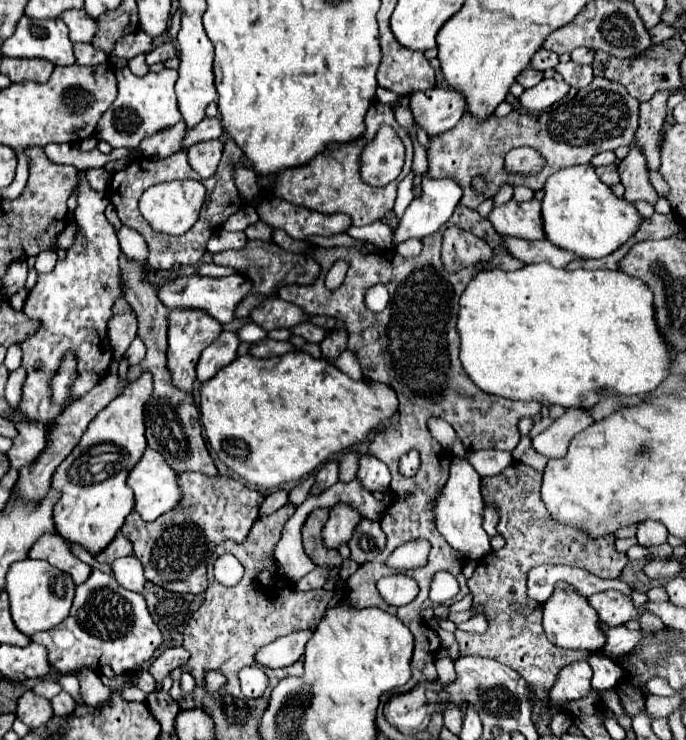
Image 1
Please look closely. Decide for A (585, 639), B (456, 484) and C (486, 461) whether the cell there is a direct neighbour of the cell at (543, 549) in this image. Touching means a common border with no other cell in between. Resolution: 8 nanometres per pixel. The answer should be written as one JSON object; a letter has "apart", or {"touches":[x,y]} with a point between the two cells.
{"A":{"touches":[551,642]},"B":{"touches":[480,491]},"C":{"touches":[498,473]}}

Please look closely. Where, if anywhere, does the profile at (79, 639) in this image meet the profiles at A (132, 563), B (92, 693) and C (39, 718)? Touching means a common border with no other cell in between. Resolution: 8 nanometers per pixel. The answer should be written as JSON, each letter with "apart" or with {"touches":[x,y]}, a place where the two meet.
{"A":{"touches":[124,587]},"B":{"touches":[87,667]},"C":"apart"}

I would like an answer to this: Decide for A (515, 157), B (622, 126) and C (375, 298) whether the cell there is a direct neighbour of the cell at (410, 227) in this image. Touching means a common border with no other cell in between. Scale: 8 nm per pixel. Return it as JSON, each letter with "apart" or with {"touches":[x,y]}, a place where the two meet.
{"A":"apart","B":{"touches":[448,177]},"C":"apart"}

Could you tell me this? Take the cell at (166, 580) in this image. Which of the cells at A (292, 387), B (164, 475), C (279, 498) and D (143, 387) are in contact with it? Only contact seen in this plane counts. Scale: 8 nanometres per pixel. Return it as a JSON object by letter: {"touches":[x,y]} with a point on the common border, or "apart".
{"A":{"touches":[248,484]},"B":{"touches":[166,511]},"C":{"touches":[260,505]},"D":{"touches":[124,521]}}

